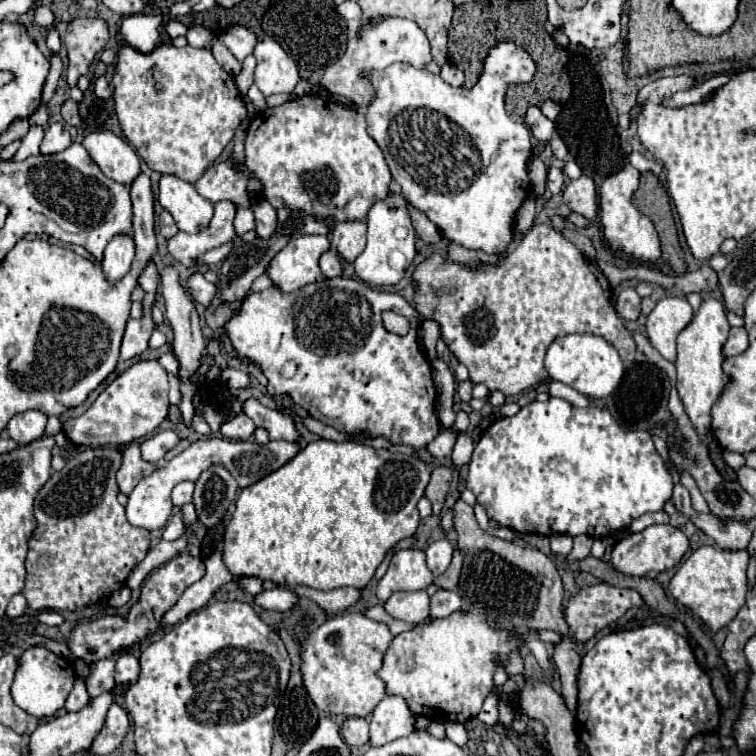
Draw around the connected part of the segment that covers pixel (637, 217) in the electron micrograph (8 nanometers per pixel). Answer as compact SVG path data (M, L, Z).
M626 164L618 174L612 174L606 178L600 186L600 222L602 222L602 232L604 232L604 242L608 248L624 252L632 256L638 262L658 262L662 258L660 250L660 238L654 228L654 224L638 212L638 208L632 204L632 196L638 190L640 182L640 172L632 166Z

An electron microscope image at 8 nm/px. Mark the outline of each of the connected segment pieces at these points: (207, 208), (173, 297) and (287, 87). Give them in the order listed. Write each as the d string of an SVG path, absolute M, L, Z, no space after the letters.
M178 176L160 178L160 204L174 216L176 226L186 234L196 234L204 230L214 214L210 200L200 196L194 184L184 182Z
M174 266L164 268L164 272L160 274L160 286L162 286L162 294L166 300L166 318L174 330L174 356L178 360L178 380L190 380L196 370L200 368L200 362L204 358L204 348L206 348L206 338L202 336L202 326L200 326L200 318L196 314L194 302L190 300L190 296L184 292L184 288L180 286L178 280L178 272Z
M270 38L260 40L254 46L254 58L256 58L254 84L264 96L294 92L300 80L298 68L276 40Z

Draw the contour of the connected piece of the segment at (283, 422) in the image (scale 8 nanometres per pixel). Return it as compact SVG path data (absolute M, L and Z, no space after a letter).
M254 398L246 400L242 412L248 414L254 420L256 426L266 428L270 432L270 440L290 440L290 442L298 442L300 440L300 432L298 432L294 420L282 416L278 410L262 406Z

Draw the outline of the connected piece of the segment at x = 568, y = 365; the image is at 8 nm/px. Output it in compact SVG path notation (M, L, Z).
M568 334L564 338L558 338L548 348L544 366L552 380L564 382L592 400L604 400L612 395L624 374L624 364L616 354L616 350L612 348L612 344L592 334Z

